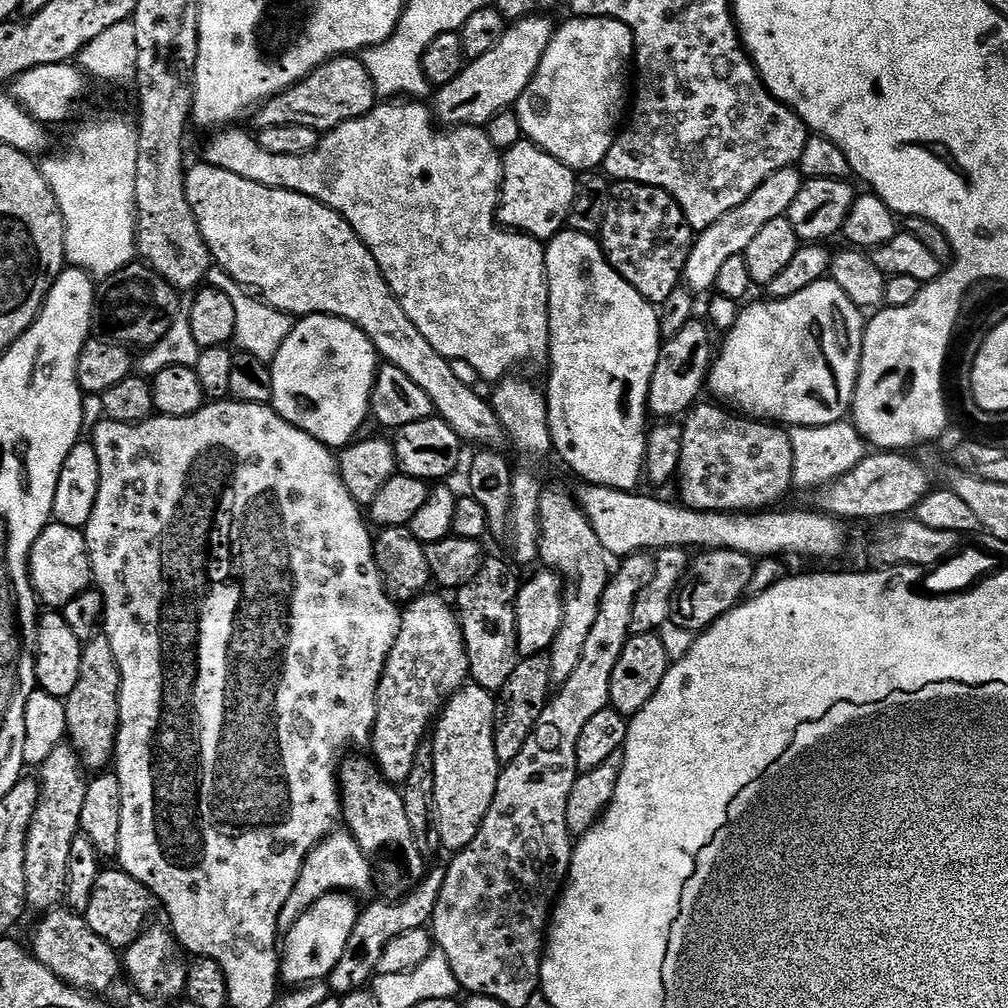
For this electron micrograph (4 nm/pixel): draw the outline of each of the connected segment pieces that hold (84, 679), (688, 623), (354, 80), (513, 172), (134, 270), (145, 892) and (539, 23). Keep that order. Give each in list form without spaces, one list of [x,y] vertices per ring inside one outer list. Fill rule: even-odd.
[[[103,634],[93,636],[81,647],[81,652],[78,683],[64,700],[67,739],[76,749],[85,769],[99,774],[113,763],[116,754],[116,734],[120,727],[120,671],[114,650],[110,650],[110,642]]]
[[[704,550],[700,556],[691,561],[675,596],[672,597],[671,623],[688,629],[696,634],[709,628],[719,616],[723,616],[749,591],[754,575],[753,557],[744,556],[741,552],[722,552],[719,550]]]
[[[355,55],[336,56],[310,73],[302,82],[290,86],[282,94],[271,96],[259,105],[255,113],[257,125],[270,126],[306,126],[318,133],[326,133],[337,128],[342,122],[362,118],[375,108],[378,97],[374,82],[366,70],[363,59]]]
[[[527,138],[510,146],[503,153],[502,163],[504,181],[500,184],[500,202],[496,206],[497,221],[511,231],[534,236],[541,242],[551,240],[568,223],[577,173]]]
[[[143,262],[127,264],[122,270],[103,277],[95,285],[96,301],[92,307],[92,332],[99,339],[109,340],[111,344],[119,344],[129,350],[147,350],[155,346],[159,339],[170,329],[174,321],[175,311],[182,306],[177,289],[170,287],[165,280]]]
[[[119,867],[101,871],[100,876],[94,882],[94,890],[90,894],[90,906],[82,913],[84,920],[111,948],[126,950],[132,945],[137,936],[144,931],[152,911],[158,908],[158,901],[152,895],[152,891],[138,878],[126,874]]]
[[[541,14],[509,23],[502,34],[502,42],[498,42],[498,46],[490,50],[490,54],[482,54],[482,58],[465,63],[462,74],[458,74],[454,82],[435,93],[435,119],[444,126],[484,126],[498,112],[511,109],[526,90],[526,86],[530,86],[542,62],[542,54],[546,54],[546,46],[550,46],[554,31],[552,18],[551,15]]]

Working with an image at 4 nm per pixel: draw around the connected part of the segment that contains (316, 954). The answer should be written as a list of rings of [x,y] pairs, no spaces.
[[[343,891],[327,892],[322,898],[318,898],[318,902],[314,902],[314,906],[310,906],[310,910],[306,910],[306,914],[302,914],[294,922],[292,928],[287,929],[285,938],[282,940],[282,959],[280,962],[280,974],[283,983],[288,986],[303,986],[313,982],[323,981],[334,970],[334,966],[338,966],[338,958],[342,958],[342,950],[346,950],[346,942],[350,942],[350,934],[356,925],[358,915],[358,907],[351,900],[351,895],[345,894]]]

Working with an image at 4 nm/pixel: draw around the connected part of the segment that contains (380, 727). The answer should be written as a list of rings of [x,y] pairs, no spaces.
[[[421,594],[415,600],[407,601],[406,607],[401,611],[400,629],[384,663],[384,676],[376,695],[376,721],[372,727],[370,749],[372,748],[371,755],[379,767],[380,775],[389,782],[403,782],[408,777],[410,766],[414,766],[414,756],[418,754],[418,746],[429,735],[446,698],[463,688],[469,679],[464,630],[460,626],[457,613],[449,601],[447,604],[440,596],[428,595]]]

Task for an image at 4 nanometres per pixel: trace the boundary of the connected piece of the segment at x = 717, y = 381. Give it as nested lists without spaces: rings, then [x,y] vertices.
[[[831,278],[814,282],[810,286],[806,286],[806,290],[798,290],[798,294],[794,294],[785,300],[764,298],[761,304],[752,304],[749,308],[745,307],[739,318],[734,322],[732,329],[723,337],[724,345],[721,348],[719,345],[718,351],[715,353],[706,381],[707,391],[709,393],[712,391],[717,396],[713,396],[717,401],[723,402],[729,409],[735,410],[737,413],[753,420],[771,422],[777,426],[791,426],[792,428],[826,426],[843,420],[849,415],[852,395],[856,389],[856,379],[860,369],[860,355],[862,354],[862,342],[864,341],[864,329],[866,327],[865,317],[860,316],[863,316],[861,309],[856,308],[854,302],[850,302],[850,298],[846,298],[846,294],[842,294],[840,287]]]

